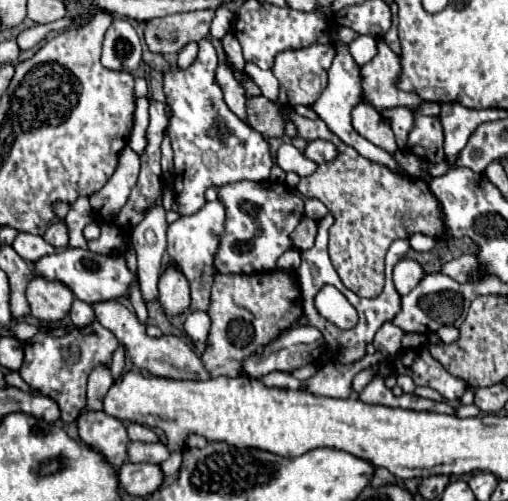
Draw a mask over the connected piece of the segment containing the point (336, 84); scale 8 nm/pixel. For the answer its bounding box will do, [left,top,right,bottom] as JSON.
[313,41,407,175]

